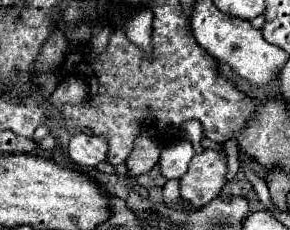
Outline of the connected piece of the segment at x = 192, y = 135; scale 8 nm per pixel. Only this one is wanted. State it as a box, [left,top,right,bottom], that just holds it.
[183,121,203,153]

